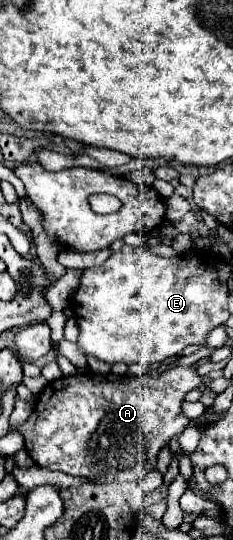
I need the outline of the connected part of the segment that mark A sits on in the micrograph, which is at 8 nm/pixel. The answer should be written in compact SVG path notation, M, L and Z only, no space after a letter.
M192 366L168 368L158 378L152 376L118 376L118 374L74 374L50 382L40 394L32 416L22 424L26 452L30 458L48 470L60 470L70 476L94 478L100 484L106 482L142 482L144 474L156 466L160 448L170 442L172 436L182 434L190 422L182 414L182 402L186 392L200 388L202 378Z

